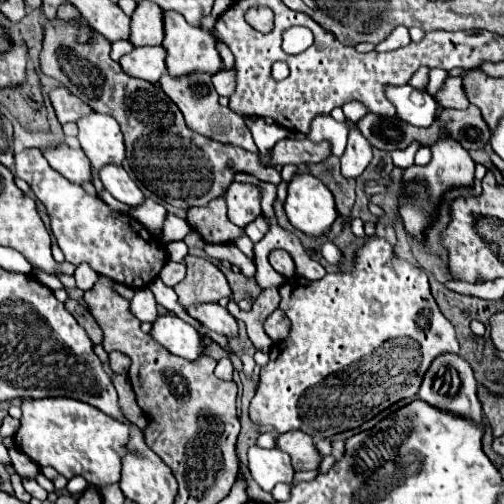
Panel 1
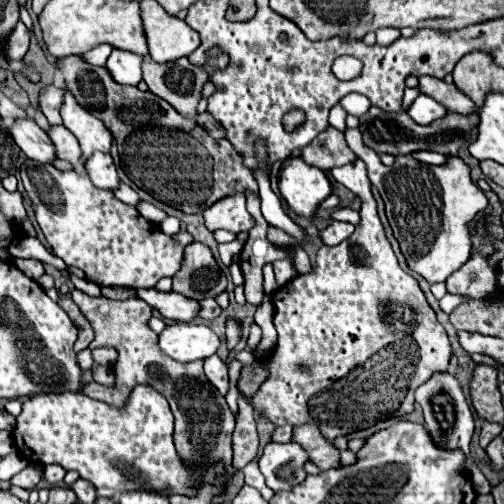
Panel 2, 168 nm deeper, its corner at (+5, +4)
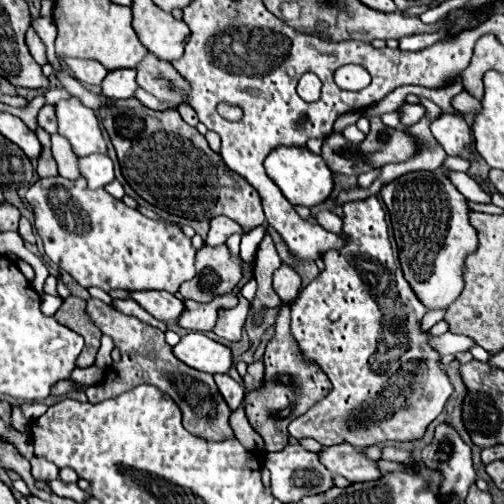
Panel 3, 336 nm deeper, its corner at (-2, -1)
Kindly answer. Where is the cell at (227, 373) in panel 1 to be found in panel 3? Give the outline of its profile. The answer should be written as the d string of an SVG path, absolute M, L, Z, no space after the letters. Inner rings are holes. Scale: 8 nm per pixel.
M215 374L213 378L215 378L217 388L219 388L221 396L225 398L227 406L229 406L231 410L239 408L239 406L241 406L241 402L243 402L243 396L245 396L243 386L241 386L239 382L235 382L229 374Z

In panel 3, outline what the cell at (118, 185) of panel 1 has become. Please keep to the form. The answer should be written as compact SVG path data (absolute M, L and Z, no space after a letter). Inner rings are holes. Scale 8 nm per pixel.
M91 154L85 158L79 158L79 172L87 180L89 188L103 188L109 184L113 176L113 162L107 154Z

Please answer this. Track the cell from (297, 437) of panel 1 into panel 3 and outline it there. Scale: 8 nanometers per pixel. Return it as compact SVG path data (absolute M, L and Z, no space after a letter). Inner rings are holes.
M339 444L331 448L323 448L319 452L321 464L327 466L333 474L345 476L351 484L353 482L371 482L383 476L373 460L369 460L363 452L353 448L351 444Z

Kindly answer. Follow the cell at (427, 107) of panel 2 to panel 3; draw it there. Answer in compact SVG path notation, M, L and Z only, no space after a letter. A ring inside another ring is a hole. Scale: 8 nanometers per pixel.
M443 114L431 124L431 132L437 142L443 146L447 156L459 156L469 162L475 162L475 150L471 148L473 136L467 122L455 114Z

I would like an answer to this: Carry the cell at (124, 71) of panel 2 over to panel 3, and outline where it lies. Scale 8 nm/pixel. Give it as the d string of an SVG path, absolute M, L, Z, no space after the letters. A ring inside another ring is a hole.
M113 70L113 72L109 72L105 76L101 88L103 88L103 94L111 100L131 98L133 92L137 90L135 70Z

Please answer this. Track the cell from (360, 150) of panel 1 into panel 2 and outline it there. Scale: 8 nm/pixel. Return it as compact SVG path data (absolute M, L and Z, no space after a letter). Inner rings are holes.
M364 161L334 167L332 175L362 199L362 221L344 243L318 251L312 273L298 275L272 293L278 343L264 361L268 377L250 399L254 411L274 425L314 423L328 441L370 427L384 417L410 413L416 387L434 371L446 371L452 357L446 329L438 323L416 277L400 269L384 235ZM368 385L374 391L372 401L350 401L358 399L358 387L368 391Z

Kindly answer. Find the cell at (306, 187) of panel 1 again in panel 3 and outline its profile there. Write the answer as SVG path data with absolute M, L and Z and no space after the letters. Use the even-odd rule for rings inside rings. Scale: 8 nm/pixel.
M305 146L275 148L265 160L265 170L267 170L267 176L271 176L271 180L279 186L283 196L297 206L307 206L307 208L317 206L323 200L327 200L333 190L333 172L327 168L321 156L313 154Z

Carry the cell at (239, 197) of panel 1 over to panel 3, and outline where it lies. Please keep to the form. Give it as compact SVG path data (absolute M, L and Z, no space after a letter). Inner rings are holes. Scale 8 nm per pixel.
M217 216L211 220L211 228L207 232L207 238L205 238L205 244L207 246L219 246L223 244L233 232L243 232L239 224L235 224L231 218L227 216Z

